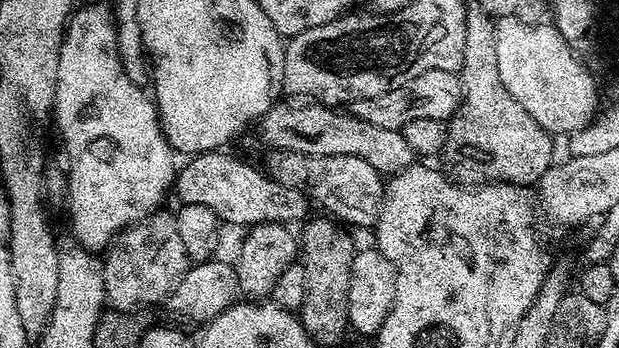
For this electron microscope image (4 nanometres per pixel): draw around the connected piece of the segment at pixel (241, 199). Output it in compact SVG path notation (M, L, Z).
M229 151L198 153L178 168L175 194L181 205L211 207L222 222L246 227L263 223L292 226L293 221L301 223L310 216L311 202L302 190L280 185L262 170L261 174L255 166L225 152Z

